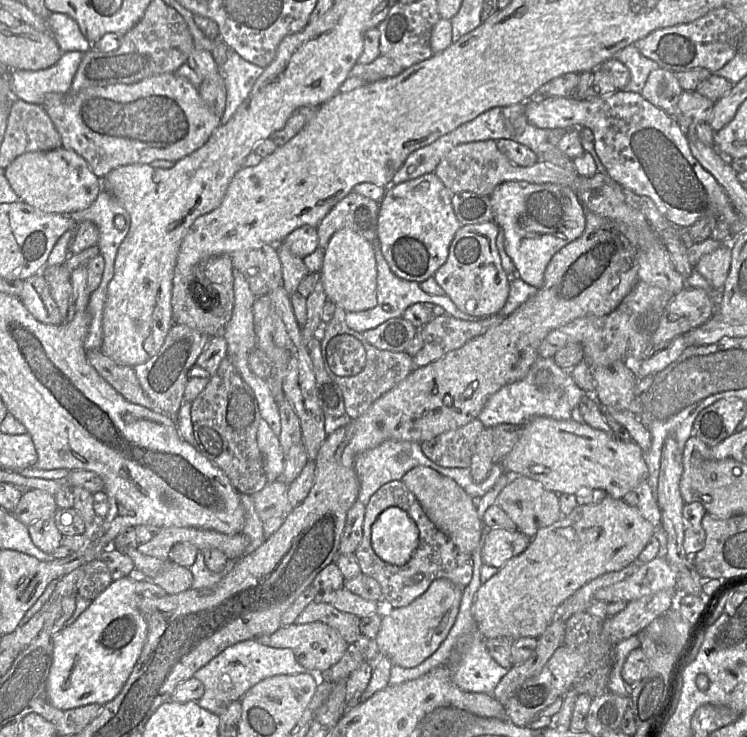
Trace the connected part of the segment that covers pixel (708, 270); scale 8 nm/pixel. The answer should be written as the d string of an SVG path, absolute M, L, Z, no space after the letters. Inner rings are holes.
M723 243L713 252L703 255L694 269L710 283L713 289L722 290L731 268L731 261L731 244Z

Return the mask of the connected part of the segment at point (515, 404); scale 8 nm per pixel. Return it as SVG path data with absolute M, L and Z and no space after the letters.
M538 358L528 374L517 382L503 386L491 395L478 415L485 428L499 424L522 426L534 417L549 417L556 420L570 420L584 423L577 406L587 393L577 386L570 371L560 368L554 358Z

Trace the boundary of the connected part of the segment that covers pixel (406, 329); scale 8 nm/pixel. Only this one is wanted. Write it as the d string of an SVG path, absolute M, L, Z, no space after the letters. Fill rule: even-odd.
M391 318L374 329L362 333L363 338L379 350L404 352L418 329L409 321Z

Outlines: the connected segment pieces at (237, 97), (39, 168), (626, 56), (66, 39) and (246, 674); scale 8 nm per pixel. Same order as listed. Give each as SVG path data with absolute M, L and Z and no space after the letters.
M229 49L228 58L221 71L226 87L226 106L221 118L221 125L231 119L263 70L264 68L244 60L234 50Z
M59 147L50 151L27 152L15 158L5 169L5 177L21 202L46 212L69 215L89 207L102 188L101 179L73 150Z
M628 45L618 51L614 58L622 62L630 71L630 81L624 91L641 93L649 74L659 65L640 53L635 45Z
M51 13L46 19L50 33L64 52L87 52L91 43L83 36L78 24L71 17L62 13Z
M256 639L237 642L211 659L194 674L204 685L204 694L197 701L202 708L220 716L235 700L261 680L280 674L299 674L308 672L296 660L290 648L275 648L262 644Z

